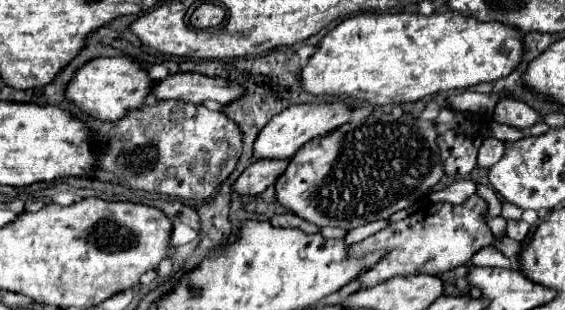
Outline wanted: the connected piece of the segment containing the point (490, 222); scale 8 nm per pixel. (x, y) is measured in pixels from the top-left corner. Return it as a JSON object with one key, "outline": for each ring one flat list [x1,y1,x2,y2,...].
{"outline":[[489,214,485,216,485,221,495,236,501,236,505,232,505,218,503,216,492,217]]}

